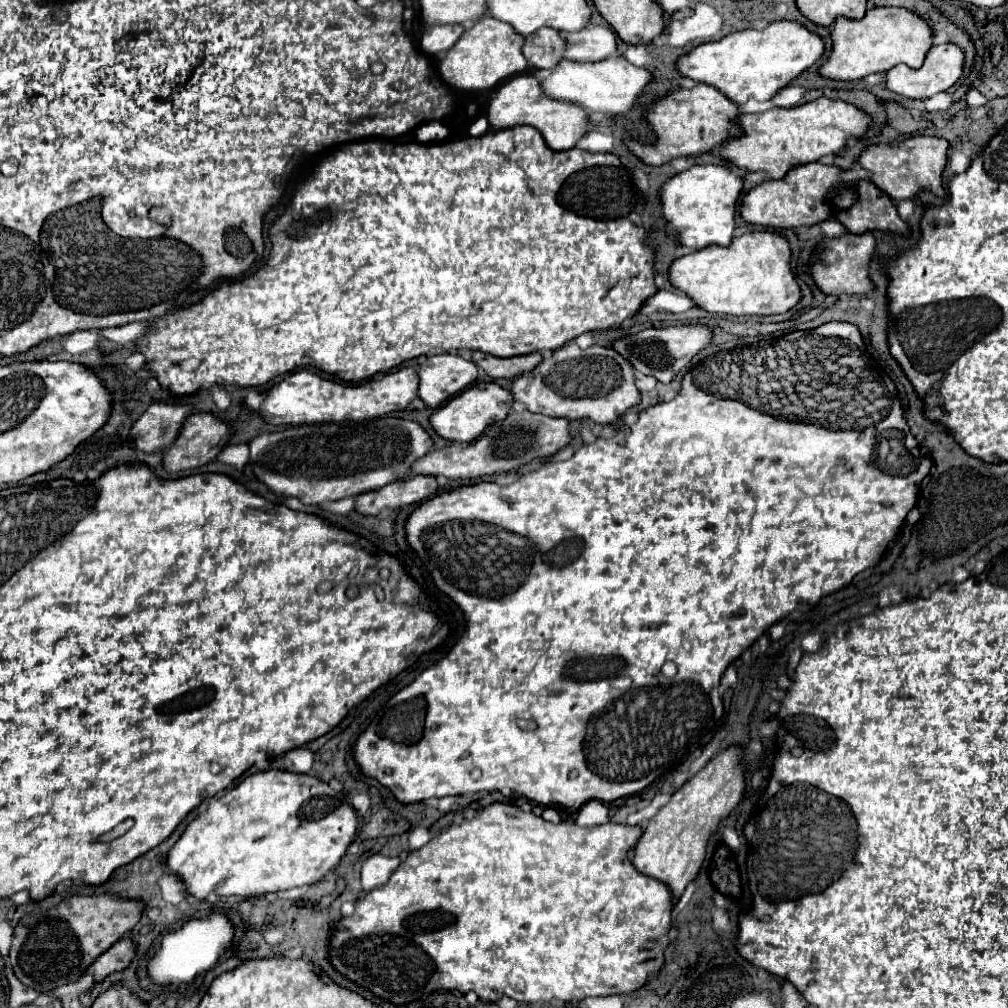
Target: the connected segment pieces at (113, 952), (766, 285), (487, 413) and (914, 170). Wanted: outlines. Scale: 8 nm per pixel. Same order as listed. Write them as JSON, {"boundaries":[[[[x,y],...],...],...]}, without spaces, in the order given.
{"boundaries":[[[[122,938],[116,942],[110,950],[106,950],[100,958],[94,960],[94,964],[88,968],[88,972],[94,974],[94,980],[100,982],[112,972],[120,972],[126,966],[130,966],[132,958],[136,956],[136,942],[132,938]]],[[[750,232],[740,238],[734,238],[730,246],[706,246],[694,254],[680,256],[670,266],[670,282],[672,286],[686,292],[698,308],[704,308],[712,314],[722,316],[768,316],[768,314],[782,314],[794,308],[802,300],[802,290],[796,280],[796,274],[790,266],[792,250],[788,238],[776,232]]],[[[482,382],[482,384],[474,384],[472,388],[464,390],[462,394],[452,398],[448,404],[444,404],[438,412],[434,412],[430,416],[430,422],[442,438],[454,440],[454,442],[470,442],[476,436],[480,436],[480,432],[488,424],[504,420],[512,408],[512,404],[514,404],[514,400],[512,400],[510,390],[502,388],[496,382]]],[[[912,136],[900,144],[878,144],[870,146],[860,156],[860,166],[872,172],[872,182],[884,190],[892,200],[912,200],[920,192],[928,190],[934,196],[946,198],[946,190],[942,186],[942,172],[946,166],[946,152],[950,142],[944,138],[930,138],[930,136]]]]}

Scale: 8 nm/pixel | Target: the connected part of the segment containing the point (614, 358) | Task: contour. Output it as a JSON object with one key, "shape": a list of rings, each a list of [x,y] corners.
{"shape":[[[566,344],[552,352],[552,356],[546,356],[532,372],[522,374],[514,386],[514,400],[526,404],[530,412],[540,412],[546,416],[556,418],[568,418],[568,420],[592,420],[596,424],[614,424],[628,408],[640,404],[640,390],[636,388],[636,370],[632,370],[632,364],[624,360],[614,348],[604,346],[590,346],[590,348],[578,348],[578,344]]]}

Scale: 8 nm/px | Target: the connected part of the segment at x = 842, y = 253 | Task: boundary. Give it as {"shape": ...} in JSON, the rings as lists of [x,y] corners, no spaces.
{"shape":[[[872,232],[846,234],[842,238],[828,238],[828,240],[824,240],[822,248],[824,250],[822,250],[820,260],[812,264],[812,276],[824,294],[852,296],[852,294],[868,294],[868,292],[876,290],[874,282],[870,280],[870,274],[868,274],[872,256],[876,252],[876,240],[874,240]]]}

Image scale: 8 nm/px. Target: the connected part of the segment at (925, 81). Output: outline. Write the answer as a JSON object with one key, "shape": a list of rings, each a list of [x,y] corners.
{"shape":[[[948,42],[948,44],[932,46],[928,56],[926,56],[924,66],[918,68],[918,70],[912,70],[904,64],[894,66],[892,70],[888,70],[886,72],[886,86],[888,86],[888,90],[892,90],[896,94],[924,100],[924,98],[930,98],[938,92],[946,92],[948,88],[952,88],[962,78],[962,72],[964,72],[964,50],[960,46]]]}

